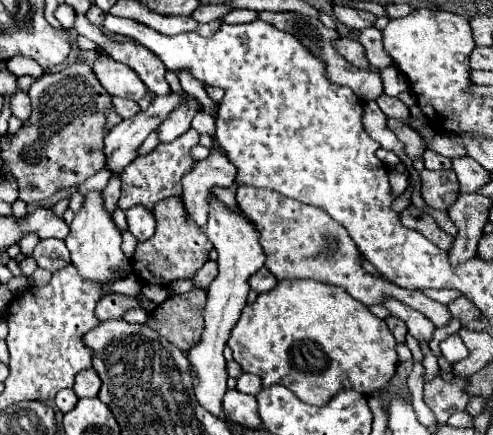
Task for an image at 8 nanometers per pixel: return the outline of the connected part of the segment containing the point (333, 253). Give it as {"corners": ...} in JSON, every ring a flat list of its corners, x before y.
{"corners":[[240,186,236,192,236,200,240,210,256,224,260,230,260,246,266,254,266,268,278,280,296,280,296,278,310,278,322,284,342,286,346,292,360,300,366,306,380,304,384,296,396,296,396,300,408,304,410,308,422,312,432,320,436,328,448,326,452,314,448,308,418,290,398,288,396,284,388,284,376,276,370,276,360,266,360,252,356,244,350,240,348,232,340,228,326,212,318,208,310,208,308,204,300,204,292,198,286,198,268,188,254,188,254,186]]}

